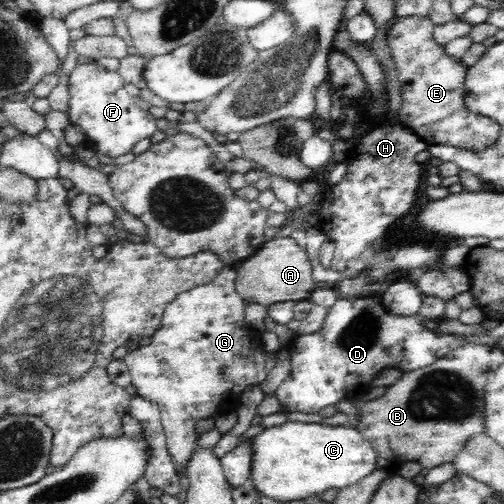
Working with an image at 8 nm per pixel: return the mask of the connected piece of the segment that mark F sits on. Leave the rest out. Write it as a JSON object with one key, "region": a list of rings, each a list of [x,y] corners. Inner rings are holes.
{"region":[[[81,60],[71,72],[70,106],[68,116],[70,125],[78,125],[84,131],[86,143],[95,152],[110,158],[117,158],[133,152],[137,142],[157,131],[157,119],[148,111],[141,110],[124,88],[122,77],[93,61]]]}

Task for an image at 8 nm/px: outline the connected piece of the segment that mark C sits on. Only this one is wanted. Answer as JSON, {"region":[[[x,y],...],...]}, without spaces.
{"region":[[[286,421],[264,429],[252,438],[252,472],[249,485],[259,494],[290,502],[304,500],[330,488],[356,484],[376,470],[376,451],[356,427]]]}

